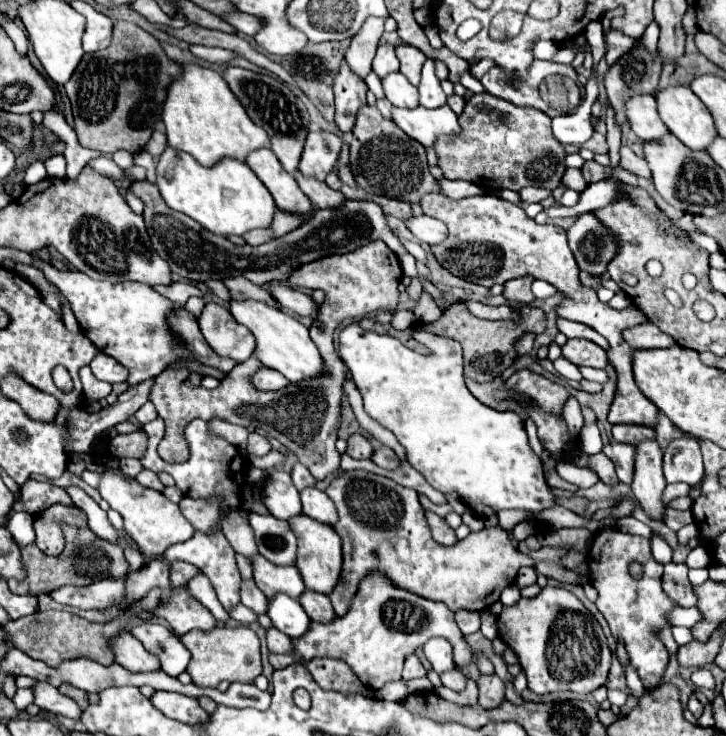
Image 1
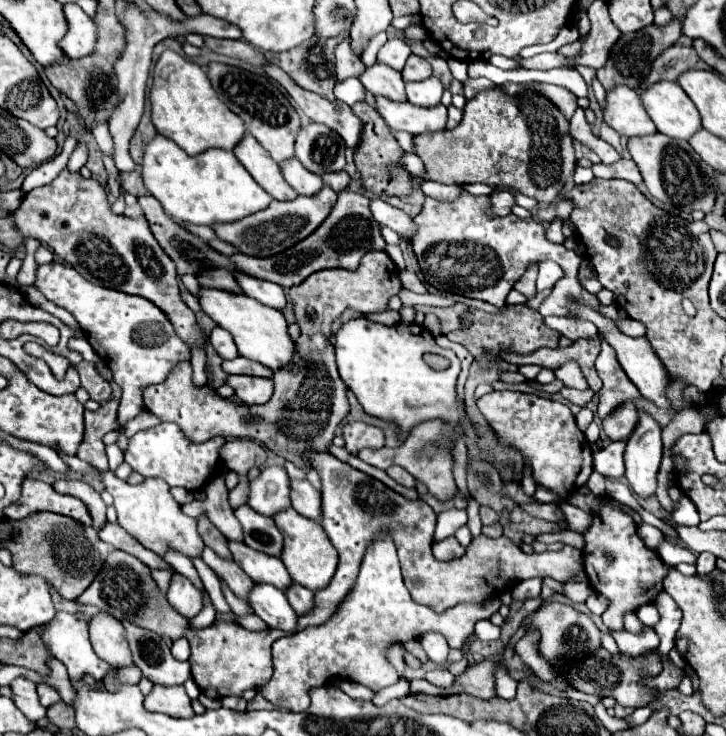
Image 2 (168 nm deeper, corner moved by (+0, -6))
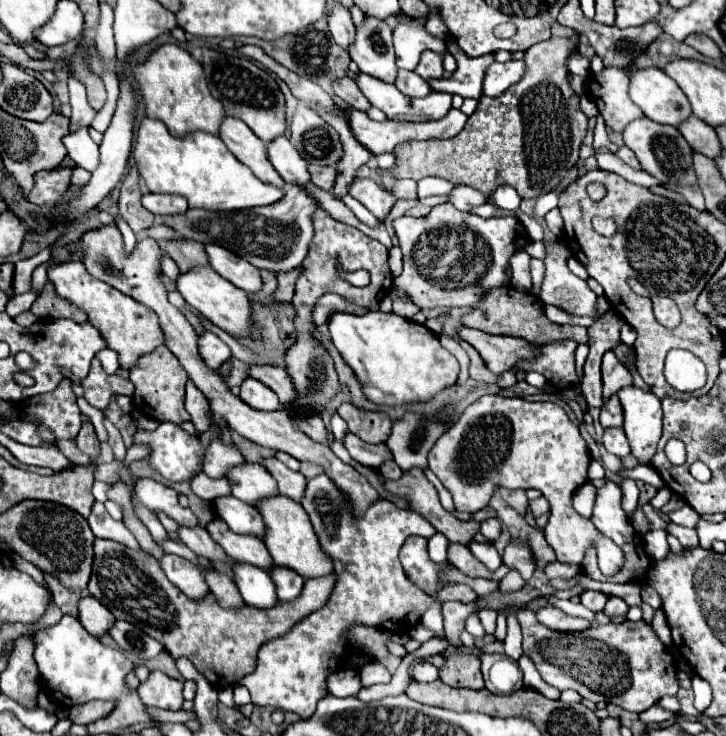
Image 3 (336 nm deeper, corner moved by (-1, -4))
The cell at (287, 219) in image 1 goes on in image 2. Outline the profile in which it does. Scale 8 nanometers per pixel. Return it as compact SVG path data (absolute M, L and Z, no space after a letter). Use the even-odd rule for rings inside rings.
M322 188L322 192L314 196L296 196L294 200L272 200L268 208L246 216L242 220L236 220L234 224L214 224L212 230L216 238L232 244L240 254L246 256L256 256L256 258L266 258L266 256L276 256L278 252L284 252L284 248L292 248L298 244L302 238L310 236L326 220L334 206L336 194L330 188Z

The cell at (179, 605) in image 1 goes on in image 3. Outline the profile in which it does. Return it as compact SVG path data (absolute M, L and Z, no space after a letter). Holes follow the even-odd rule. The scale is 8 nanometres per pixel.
M165 554L161 558L161 568L165 576L191 600L201 600L209 594L207 584L201 576L201 572L187 560L175 556L175 554Z

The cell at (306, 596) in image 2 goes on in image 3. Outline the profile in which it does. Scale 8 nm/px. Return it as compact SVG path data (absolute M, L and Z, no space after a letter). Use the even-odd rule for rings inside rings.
M275 566L275 570L271 570L271 578L277 586L277 596L281 602L293 602L295 598L299 598L305 584L305 580L297 572L285 566Z

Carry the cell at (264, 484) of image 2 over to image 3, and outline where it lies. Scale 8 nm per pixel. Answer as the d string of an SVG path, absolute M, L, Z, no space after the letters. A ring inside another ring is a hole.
M243 464L229 470L227 478L231 480L231 492L245 504L255 506L263 498L277 496L277 484L273 474L261 464Z

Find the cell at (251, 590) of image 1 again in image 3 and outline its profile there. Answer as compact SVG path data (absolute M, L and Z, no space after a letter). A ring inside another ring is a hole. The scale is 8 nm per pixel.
M197 526L197 528L179 528L179 538L197 554L203 556L207 560L215 562L227 562L227 554L223 552L221 546L217 546L217 542L207 534L205 528Z

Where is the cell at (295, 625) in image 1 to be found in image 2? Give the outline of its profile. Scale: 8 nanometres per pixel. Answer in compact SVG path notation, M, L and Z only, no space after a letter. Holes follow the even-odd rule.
M254 584L248 596L248 604L270 628L294 632L298 614L290 608L282 590L270 584Z

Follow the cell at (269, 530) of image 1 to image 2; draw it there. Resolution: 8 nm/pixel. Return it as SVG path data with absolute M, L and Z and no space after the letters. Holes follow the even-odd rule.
M246 504L236 508L234 516L242 524L244 542L250 548L254 548L258 552L264 552L264 554L270 554L270 556L280 556L280 552L282 552L282 534L276 528L272 518L266 518L266 516L254 512Z

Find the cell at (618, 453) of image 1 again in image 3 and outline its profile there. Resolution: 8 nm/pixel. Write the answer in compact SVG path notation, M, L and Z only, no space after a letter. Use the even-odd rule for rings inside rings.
M611 428L611 430L605 430L605 436L603 436L603 446L607 452L619 456L619 458L625 458L629 454L629 442L623 434L623 428Z

